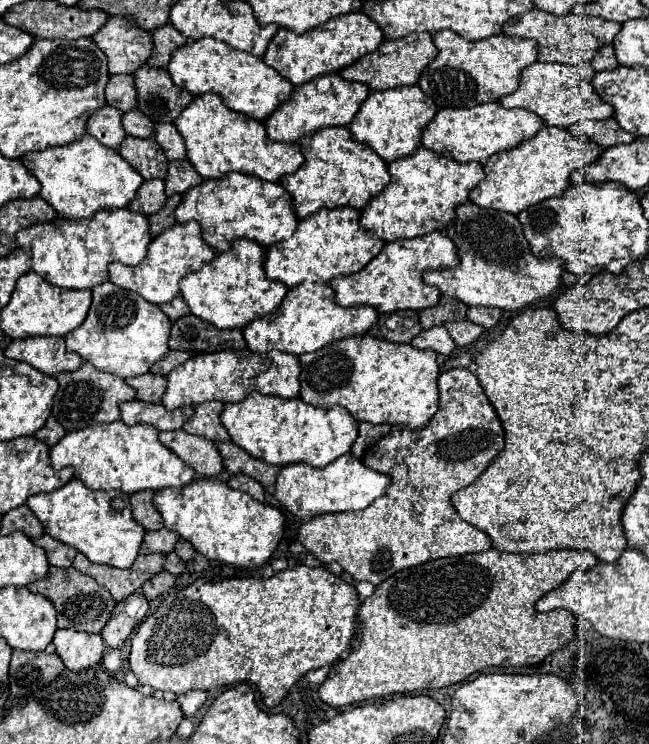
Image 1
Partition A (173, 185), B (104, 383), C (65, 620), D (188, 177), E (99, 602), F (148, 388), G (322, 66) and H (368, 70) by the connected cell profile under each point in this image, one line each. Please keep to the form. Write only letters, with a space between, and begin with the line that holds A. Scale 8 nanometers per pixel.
A D
B
C E
F
G
H

